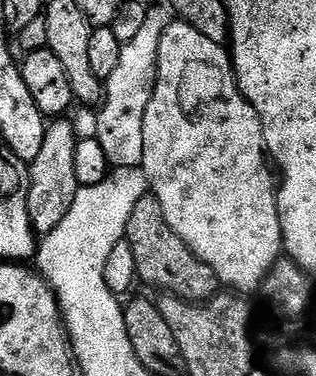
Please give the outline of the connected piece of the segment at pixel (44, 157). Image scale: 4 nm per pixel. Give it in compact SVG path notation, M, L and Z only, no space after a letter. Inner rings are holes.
M69 117L55 118L44 132L44 145L40 148L36 160L29 163L30 191L28 192L28 216L35 235L45 236L57 228L60 220L68 216L72 200L76 200L79 184L76 180L76 144L80 134L74 131Z

